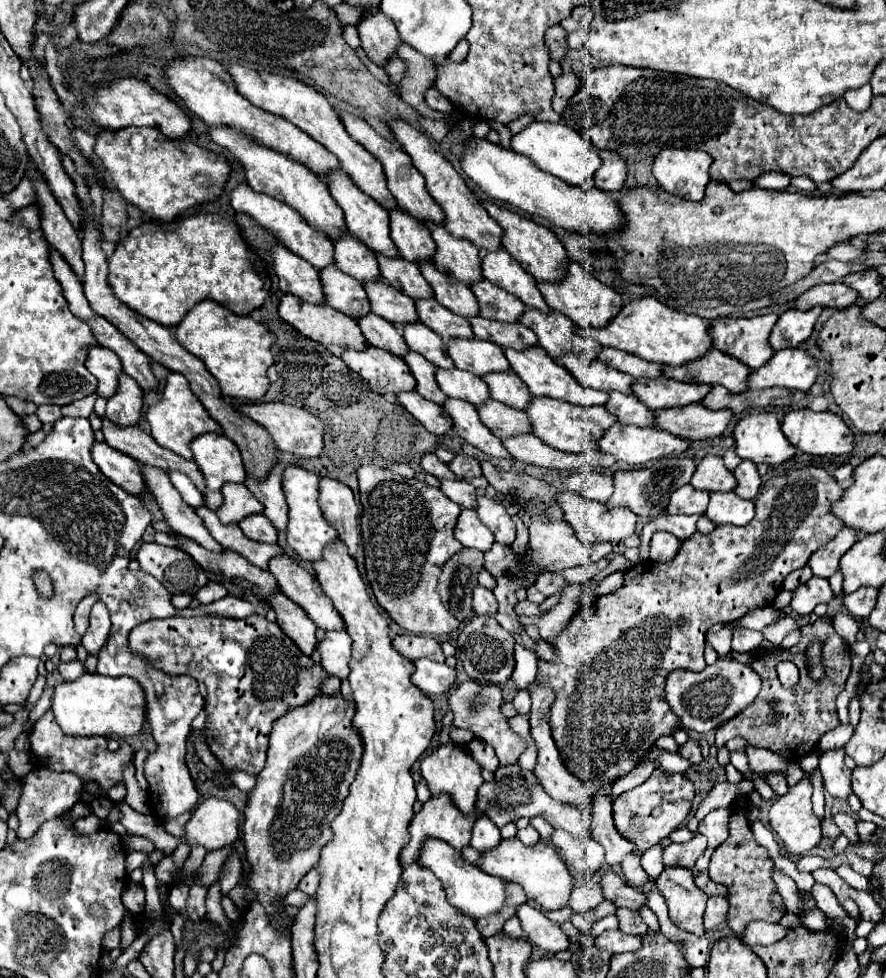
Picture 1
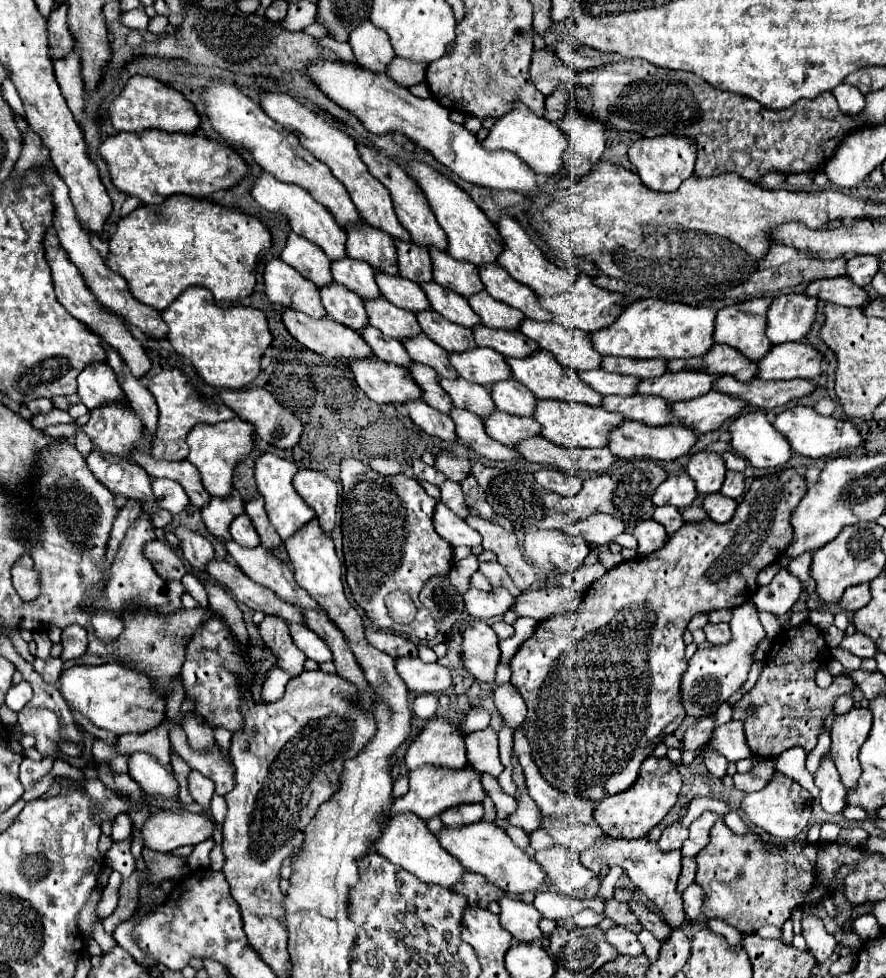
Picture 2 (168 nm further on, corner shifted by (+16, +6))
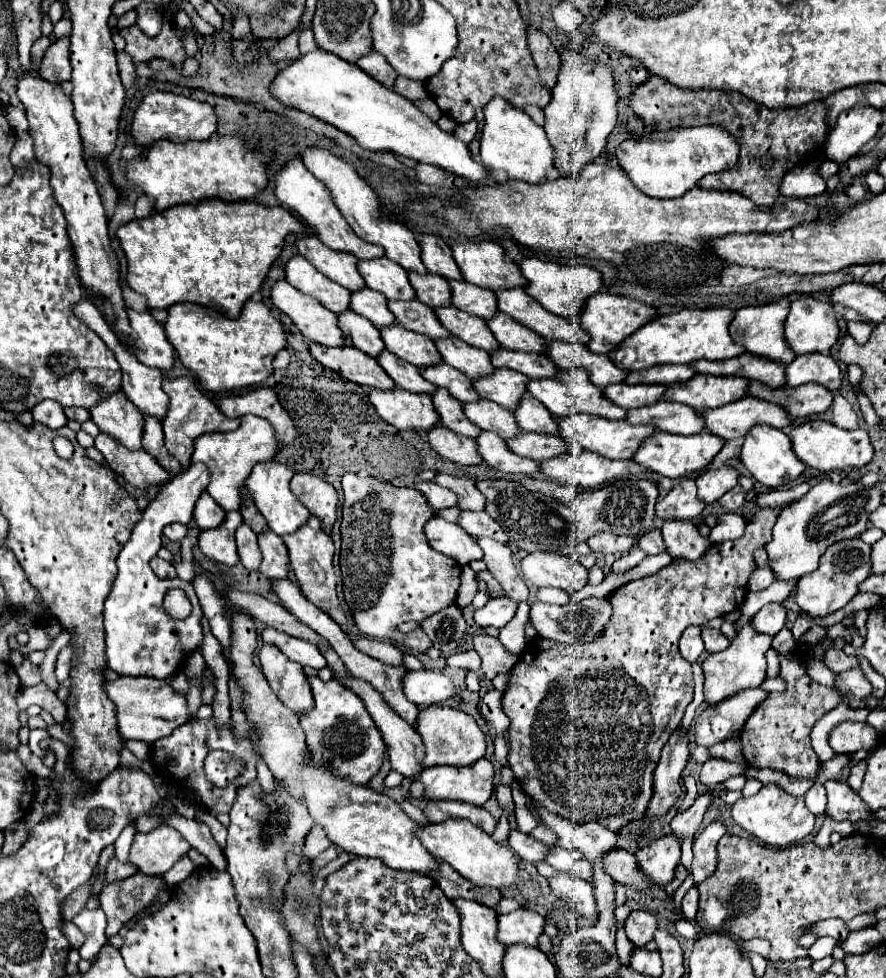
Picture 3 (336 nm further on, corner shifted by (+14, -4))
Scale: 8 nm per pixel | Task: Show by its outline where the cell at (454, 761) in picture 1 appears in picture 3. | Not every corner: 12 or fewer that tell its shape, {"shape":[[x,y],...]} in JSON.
{"shape":[[456,707],[418,715],[424,767],[482,759],[486,739]]}

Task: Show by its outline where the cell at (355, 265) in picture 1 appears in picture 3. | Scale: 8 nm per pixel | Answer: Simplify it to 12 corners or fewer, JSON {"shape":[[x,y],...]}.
{"shape":[[368,287],[352,293],[352,311],[378,329],[396,323],[388,299]]}

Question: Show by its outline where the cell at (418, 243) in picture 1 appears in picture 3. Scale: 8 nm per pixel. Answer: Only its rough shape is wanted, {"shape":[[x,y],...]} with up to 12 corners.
{"shape":[[408,273],[416,299],[438,309],[452,305],[450,285],[438,275]]}

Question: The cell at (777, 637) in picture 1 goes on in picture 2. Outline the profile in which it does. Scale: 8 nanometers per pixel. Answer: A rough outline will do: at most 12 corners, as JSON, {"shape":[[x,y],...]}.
{"shape":[[752,601],[734,609],[736,637],[698,647],[682,675],[686,715],[702,719],[742,687],[766,637]]}

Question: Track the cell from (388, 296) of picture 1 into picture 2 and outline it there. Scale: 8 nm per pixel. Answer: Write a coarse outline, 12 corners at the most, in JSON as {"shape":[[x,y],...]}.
{"shape":[[384,297],[366,299],[370,325],[402,341],[420,333],[416,315]]}

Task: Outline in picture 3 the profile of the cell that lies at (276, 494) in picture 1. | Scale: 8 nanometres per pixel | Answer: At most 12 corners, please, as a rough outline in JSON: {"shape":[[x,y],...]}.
{"shape":[[272,531],[258,537],[260,573],[266,579],[288,575],[288,549]]}

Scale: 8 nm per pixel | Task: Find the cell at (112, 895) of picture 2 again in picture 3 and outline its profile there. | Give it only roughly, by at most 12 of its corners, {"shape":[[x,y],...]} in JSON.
{"shape":[[102,909],[78,913],[72,923],[86,941],[78,949],[92,961],[106,943]]}

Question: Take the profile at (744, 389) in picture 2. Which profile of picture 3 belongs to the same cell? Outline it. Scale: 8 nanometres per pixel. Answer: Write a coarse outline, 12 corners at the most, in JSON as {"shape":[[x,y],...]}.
{"shape":[[752,381],[750,395],[780,403],[790,417],[820,415],[832,393],[818,383],[772,389]]}

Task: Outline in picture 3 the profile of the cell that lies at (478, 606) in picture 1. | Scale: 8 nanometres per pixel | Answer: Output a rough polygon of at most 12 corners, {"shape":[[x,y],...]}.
{"shape":[[490,599],[474,613],[480,627],[504,627],[518,603]]}

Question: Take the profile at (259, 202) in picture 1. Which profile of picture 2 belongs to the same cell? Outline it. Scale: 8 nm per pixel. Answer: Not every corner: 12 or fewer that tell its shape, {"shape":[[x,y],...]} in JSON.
{"shape":[[288,235],[280,259],[318,287],[332,281],[330,261],[318,245]]}

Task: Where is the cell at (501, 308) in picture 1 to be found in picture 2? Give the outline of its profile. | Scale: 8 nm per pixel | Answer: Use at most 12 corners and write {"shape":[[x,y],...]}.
{"shape":[[486,291],[468,303],[482,325],[516,329],[524,319],[518,309],[496,301]]}

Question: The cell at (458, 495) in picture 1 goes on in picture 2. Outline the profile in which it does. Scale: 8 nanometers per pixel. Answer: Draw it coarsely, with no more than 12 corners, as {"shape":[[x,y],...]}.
{"shape":[[446,479],[440,485],[442,503],[456,515],[470,513],[460,483]]}

